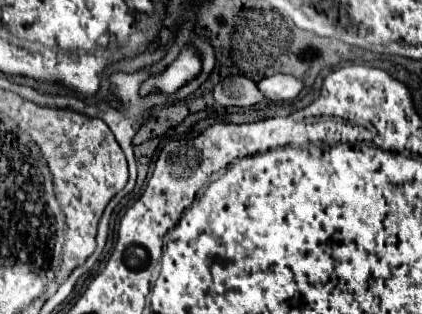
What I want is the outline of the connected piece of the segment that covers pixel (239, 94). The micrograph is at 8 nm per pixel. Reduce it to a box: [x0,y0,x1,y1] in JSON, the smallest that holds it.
[213,76,263,106]

